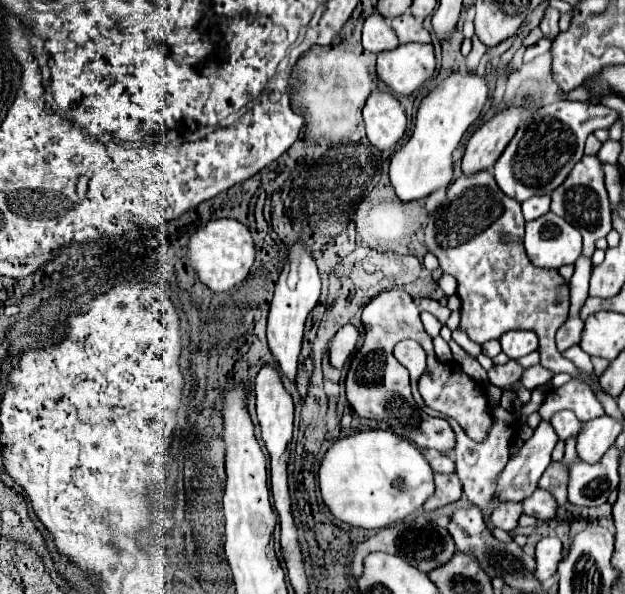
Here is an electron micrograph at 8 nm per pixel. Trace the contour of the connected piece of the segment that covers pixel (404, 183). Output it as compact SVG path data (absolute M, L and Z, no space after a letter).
M465 68L453 72L435 90L431 90L417 110L413 134L405 146L401 146L391 158L391 184L395 194L403 202L421 200L431 192L445 188L453 180L453 150L459 146L467 128L479 118L481 108L489 96L489 88L483 76L469 74Z

